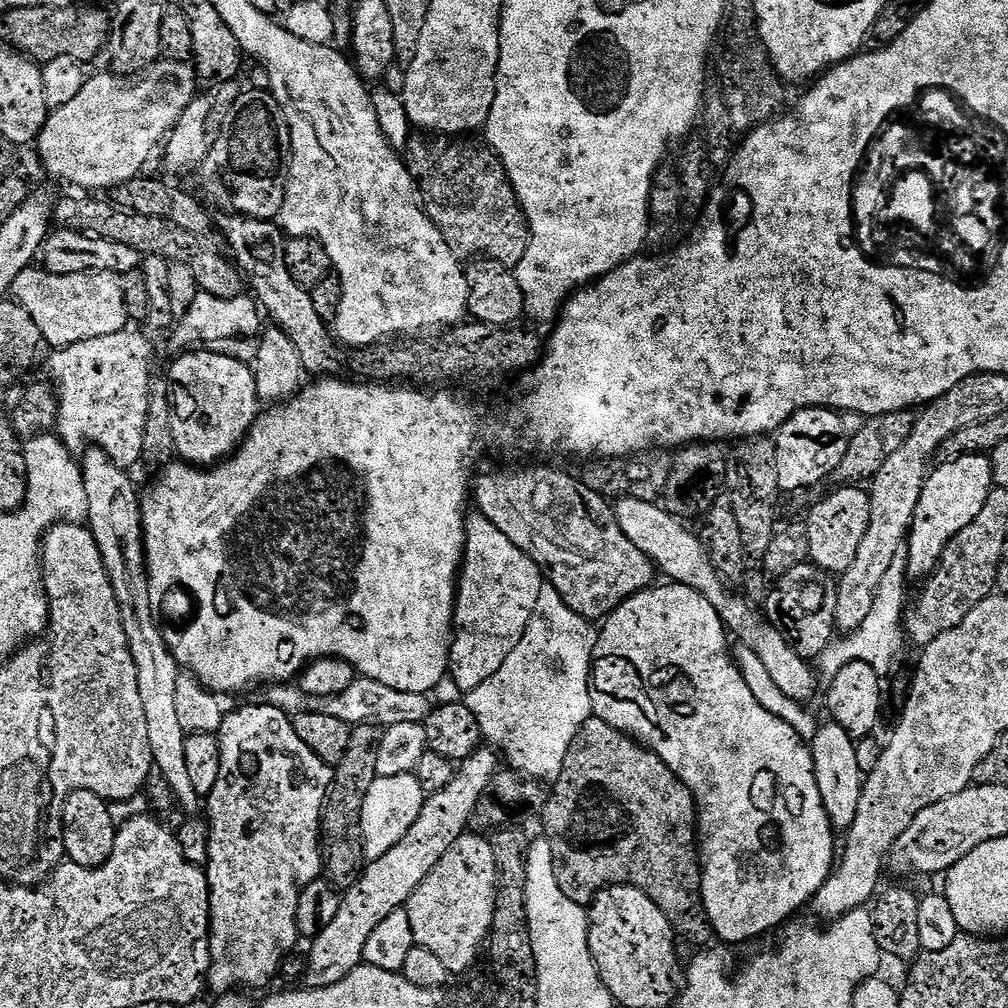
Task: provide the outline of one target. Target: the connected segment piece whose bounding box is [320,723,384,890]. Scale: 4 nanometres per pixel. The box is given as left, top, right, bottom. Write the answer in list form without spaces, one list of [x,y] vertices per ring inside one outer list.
[[[375,723],[355,725],[350,734],[350,746],[342,762],[334,765],[332,785],[328,788],[328,799],[324,802],[324,813],[320,816],[320,846],[322,868],[326,878],[337,890],[346,890],[358,882],[366,863],[364,835],[362,834],[362,802],[370,794],[378,776],[378,746],[382,746],[384,728]]]

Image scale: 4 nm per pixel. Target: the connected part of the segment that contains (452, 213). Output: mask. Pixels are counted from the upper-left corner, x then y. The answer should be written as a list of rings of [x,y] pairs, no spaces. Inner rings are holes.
[[[441,134],[413,135],[406,149],[408,171],[416,182],[424,211],[440,229],[446,246],[450,246],[456,257],[464,262],[473,258],[497,260],[506,267],[515,269],[516,264],[522,262],[528,249],[530,239],[528,220],[524,217],[524,211],[520,209],[520,203],[503,162],[491,148],[483,143],[471,144],[468,140],[470,139],[449,138]]]

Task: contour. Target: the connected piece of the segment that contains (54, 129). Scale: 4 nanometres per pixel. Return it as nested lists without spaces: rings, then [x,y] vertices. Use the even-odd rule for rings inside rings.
[[[161,59],[139,78],[110,74],[89,77],[73,101],[49,111],[48,120],[38,137],[40,160],[45,170],[76,188],[111,190],[141,175],[145,171],[144,163],[151,158],[152,151],[165,143],[166,137],[198,94],[196,69],[187,60]]]

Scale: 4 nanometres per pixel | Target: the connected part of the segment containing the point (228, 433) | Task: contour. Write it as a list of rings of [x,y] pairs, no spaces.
[[[188,350],[172,364],[166,373],[172,397],[172,429],[176,443],[175,455],[193,466],[215,466],[244,443],[252,423],[262,411],[262,401],[256,394],[256,374],[247,363],[235,361],[207,350]]]

